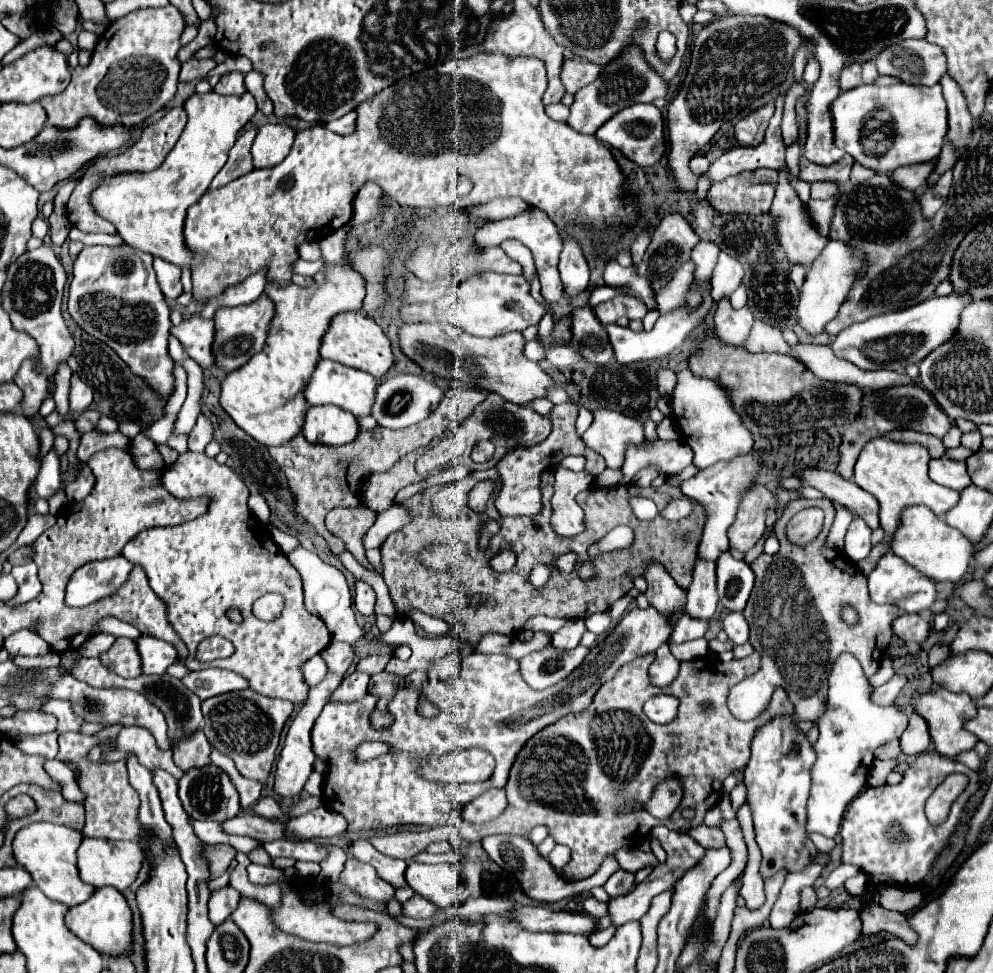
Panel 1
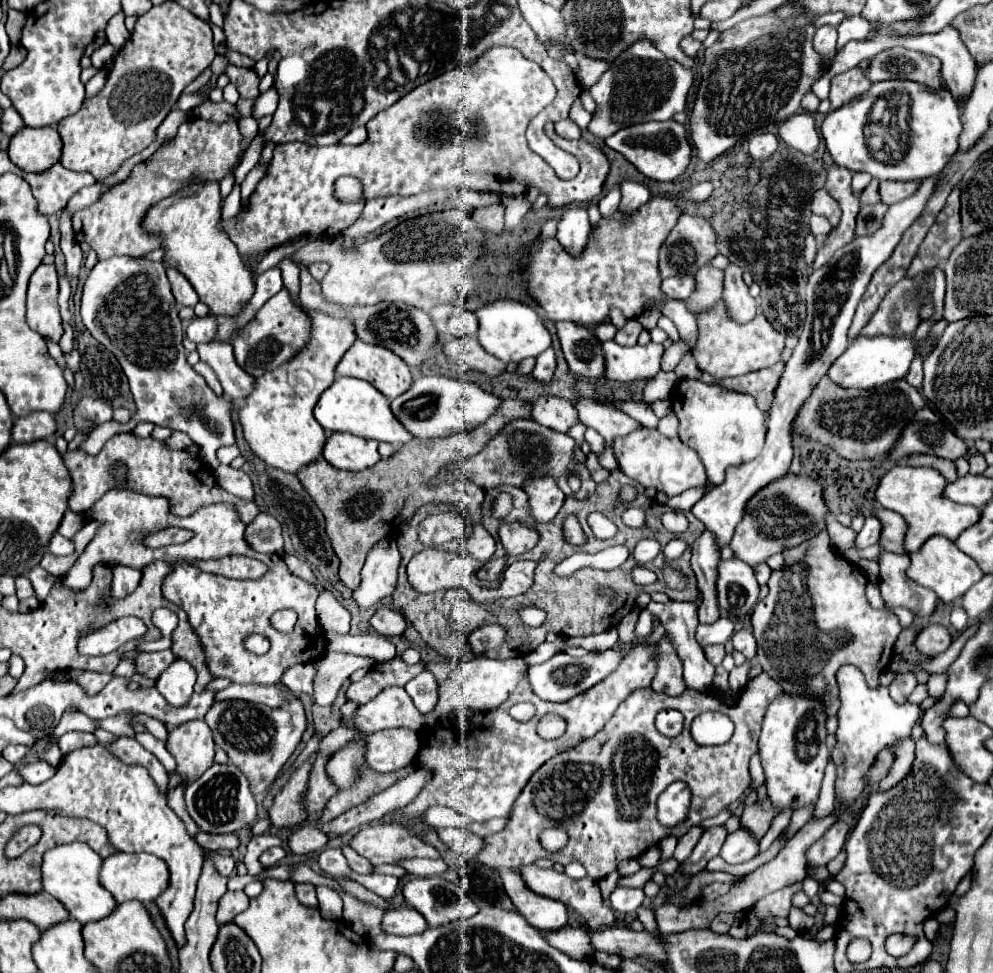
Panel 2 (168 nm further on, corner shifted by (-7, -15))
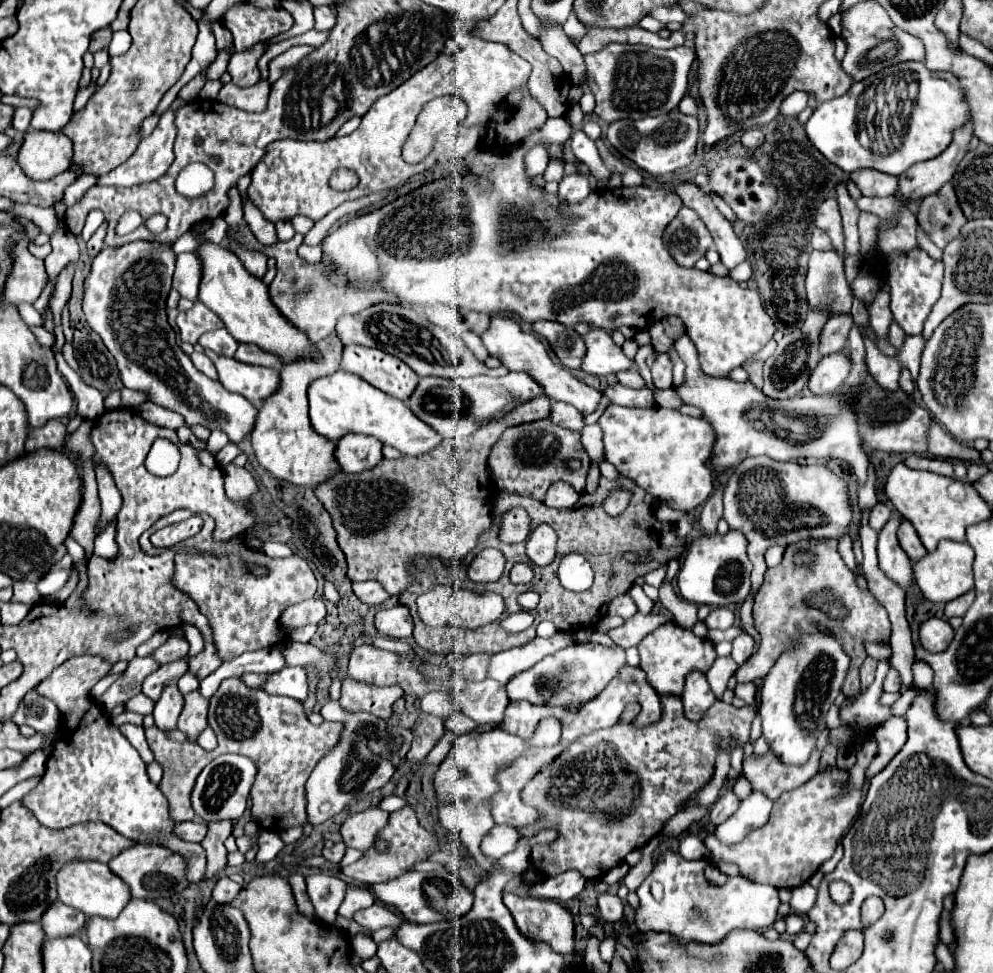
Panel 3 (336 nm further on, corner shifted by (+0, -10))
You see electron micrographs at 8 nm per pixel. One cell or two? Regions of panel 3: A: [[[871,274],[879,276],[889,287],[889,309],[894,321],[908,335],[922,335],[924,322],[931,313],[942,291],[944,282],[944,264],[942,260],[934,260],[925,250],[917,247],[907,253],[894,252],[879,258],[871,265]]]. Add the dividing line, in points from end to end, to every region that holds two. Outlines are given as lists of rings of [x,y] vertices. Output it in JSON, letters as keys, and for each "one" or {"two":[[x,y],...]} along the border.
{"A":"one"}

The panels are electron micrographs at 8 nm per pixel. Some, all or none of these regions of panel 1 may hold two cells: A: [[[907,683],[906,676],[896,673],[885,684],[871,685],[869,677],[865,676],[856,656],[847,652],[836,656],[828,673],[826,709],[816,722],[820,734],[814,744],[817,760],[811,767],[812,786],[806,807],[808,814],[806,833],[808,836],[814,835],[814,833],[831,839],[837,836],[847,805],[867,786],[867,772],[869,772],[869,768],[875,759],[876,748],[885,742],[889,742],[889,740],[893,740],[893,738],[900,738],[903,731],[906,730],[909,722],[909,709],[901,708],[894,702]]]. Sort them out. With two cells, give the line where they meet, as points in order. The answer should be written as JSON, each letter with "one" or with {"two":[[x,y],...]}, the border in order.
{"A":{"two":[[876,686],[872,691],[871,698],[879,704],[893,704]]}}

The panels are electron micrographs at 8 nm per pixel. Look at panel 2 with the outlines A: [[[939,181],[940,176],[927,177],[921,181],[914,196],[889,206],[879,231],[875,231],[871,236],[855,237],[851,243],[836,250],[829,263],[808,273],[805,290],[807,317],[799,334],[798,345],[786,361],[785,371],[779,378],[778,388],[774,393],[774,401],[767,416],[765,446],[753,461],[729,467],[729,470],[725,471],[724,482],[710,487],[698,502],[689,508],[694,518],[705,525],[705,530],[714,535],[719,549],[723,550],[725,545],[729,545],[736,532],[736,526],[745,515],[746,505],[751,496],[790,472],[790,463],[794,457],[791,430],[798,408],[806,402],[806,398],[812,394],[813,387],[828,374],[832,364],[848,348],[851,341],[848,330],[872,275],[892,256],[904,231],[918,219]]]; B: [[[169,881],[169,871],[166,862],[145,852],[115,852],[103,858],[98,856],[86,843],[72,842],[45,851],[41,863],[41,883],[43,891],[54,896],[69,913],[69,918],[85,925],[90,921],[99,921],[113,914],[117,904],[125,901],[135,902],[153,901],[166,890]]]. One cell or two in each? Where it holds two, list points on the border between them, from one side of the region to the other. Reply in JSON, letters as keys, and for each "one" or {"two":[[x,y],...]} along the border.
{"A":"one","B":{"two":[[103,858],[98,872],[98,881],[117,903]]}}

